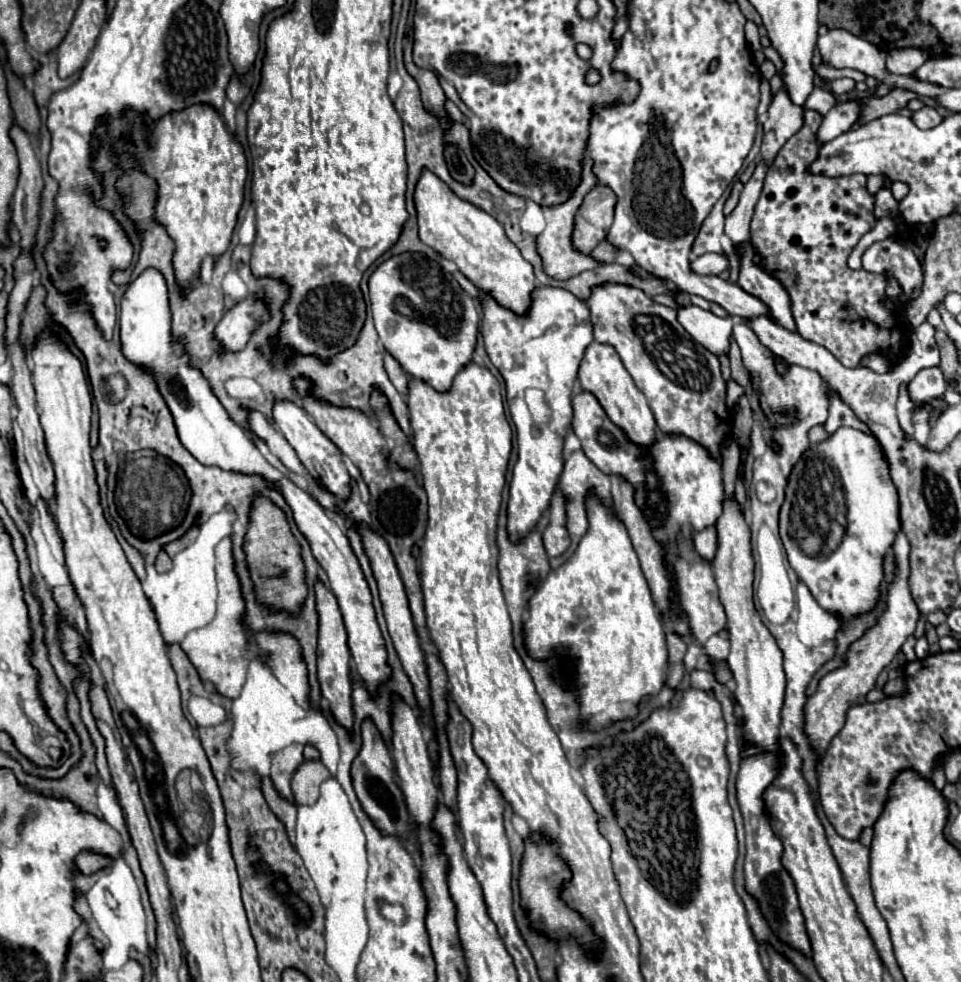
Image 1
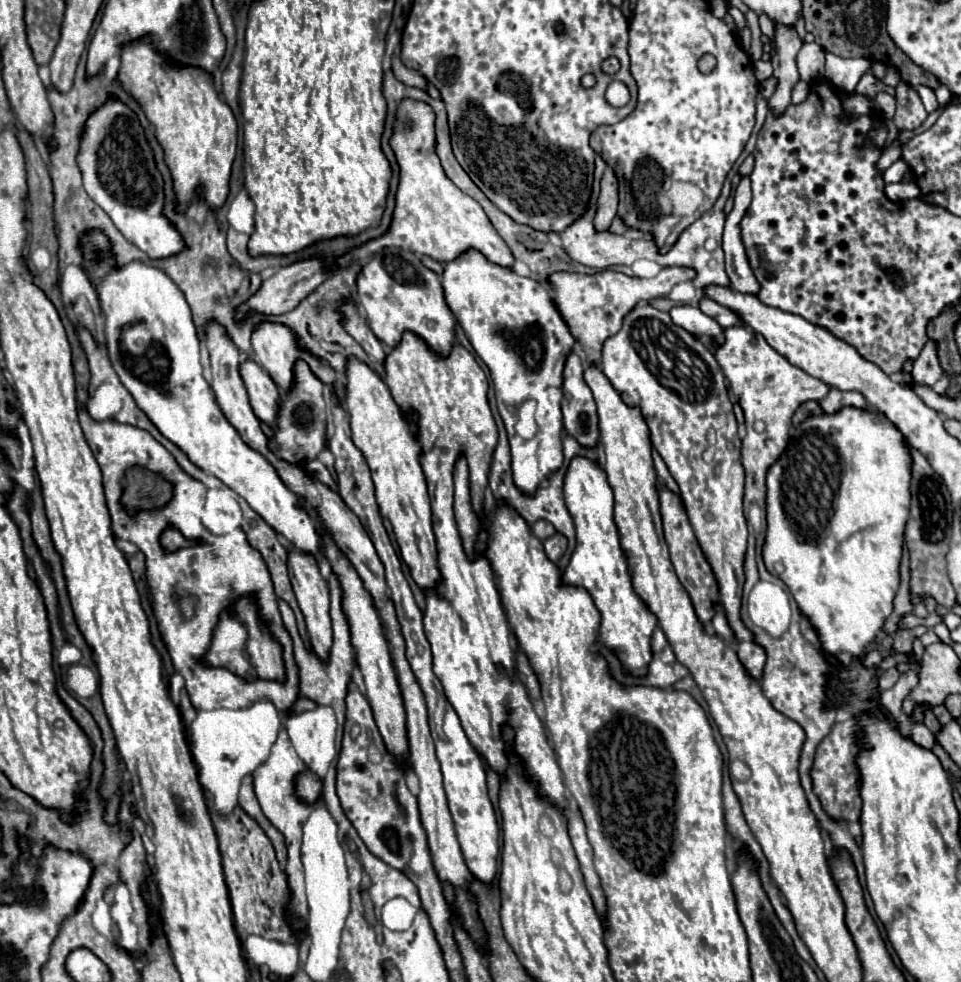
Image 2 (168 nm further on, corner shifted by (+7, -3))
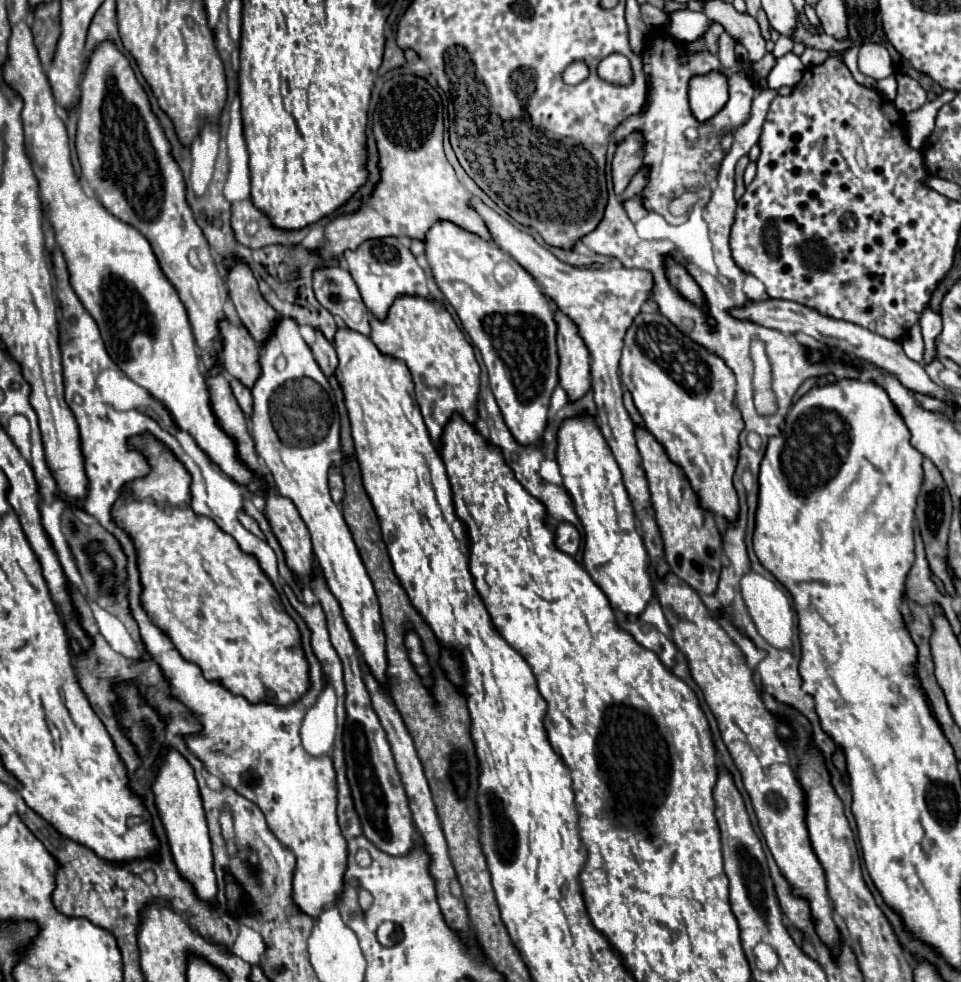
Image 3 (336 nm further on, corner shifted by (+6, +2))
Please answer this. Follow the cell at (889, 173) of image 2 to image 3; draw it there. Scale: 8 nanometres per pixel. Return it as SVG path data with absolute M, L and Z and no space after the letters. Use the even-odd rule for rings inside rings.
M944 93L934 101L928 101L920 109L906 115L908 145L912 149L920 149L924 145L924 141L934 129L934 117L942 105L944 105Z

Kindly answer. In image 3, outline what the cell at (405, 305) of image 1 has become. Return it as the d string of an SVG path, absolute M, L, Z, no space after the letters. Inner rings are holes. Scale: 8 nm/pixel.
M396 237L364 241L356 251L346 251L344 257L348 261L350 275L360 289L362 301L366 303L368 311L380 321L384 321L388 317L388 309L392 307L392 303L398 297L418 295L422 299L432 299L432 295L428 291L428 279L426 279L422 267L418 265L412 251L408 247L404 247Z

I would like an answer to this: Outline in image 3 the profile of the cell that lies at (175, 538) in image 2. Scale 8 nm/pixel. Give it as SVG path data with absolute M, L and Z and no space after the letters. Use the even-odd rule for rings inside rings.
M144 435L144 437L136 437L130 441L134 447L142 449L144 455L148 457L150 465L152 465L152 473L144 479L136 479L134 483L128 485L128 493L130 495L122 495L120 503L114 505L114 519L116 523L130 533L134 545L136 545L136 551L138 551L138 567L140 567L140 579L142 579L142 605L144 609L148 611L148 615L152 617L152 621L172 639L174 647L180 651L180 655L186 659L186 661L192 661L196 663L204 677L210 679L210 681L220 681L226 689L230 689L232 693L236 695L242 695L246 697L250 703L258 703L258 701L270 701L270 703L276 703L276 705L290 705L294 701L298 701L306 689L308 689L308 663L304 659L304 653L302 653L302 647L300 647L300 633L298 633L298 627L296 623L288 617L288 613L284 611L282 603L280 603L280 597L276 593L276 589L272 587L270 579L262 573L260 565L256 563L254 557L246 555L240 551L238 543L224 531L220 531L220 527L210 519L210 517L198 517L194 515L194 511L190 509L190 473L184 469L184 465L166 449L162 447L156 439L152 439L150 435Z

